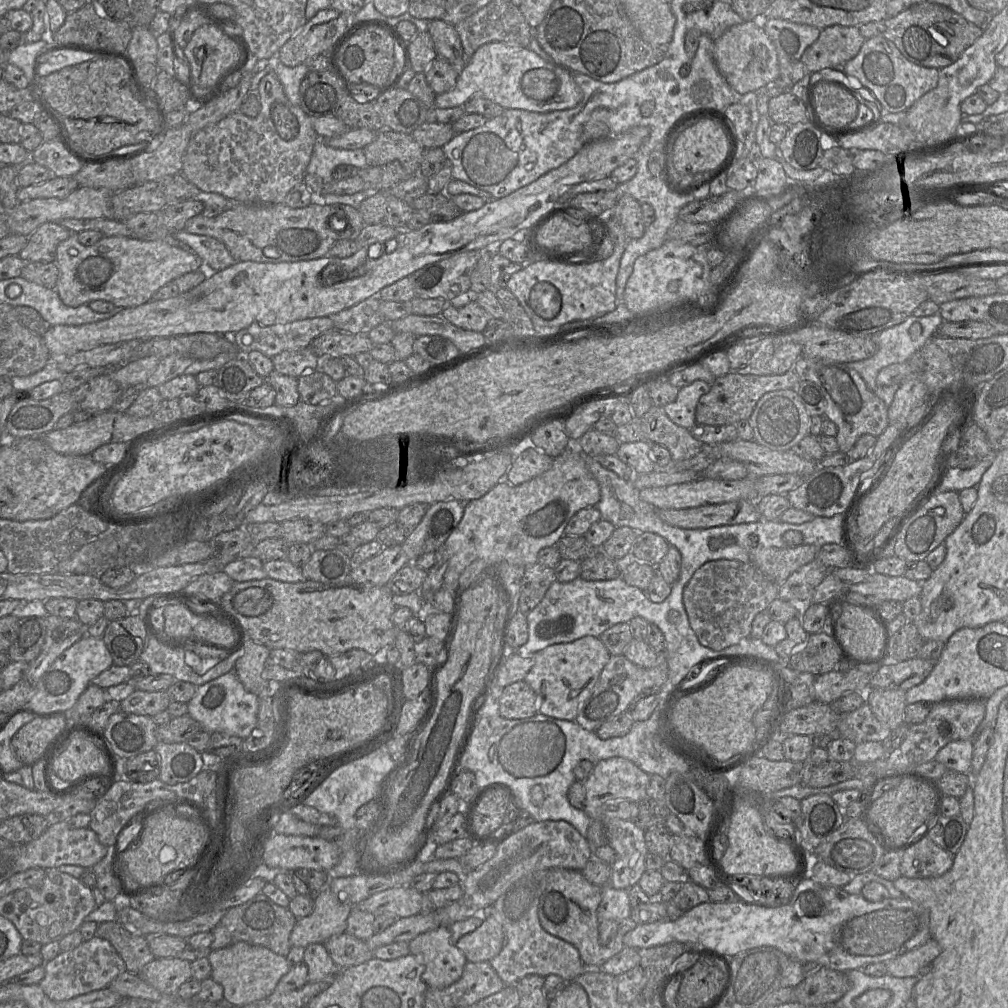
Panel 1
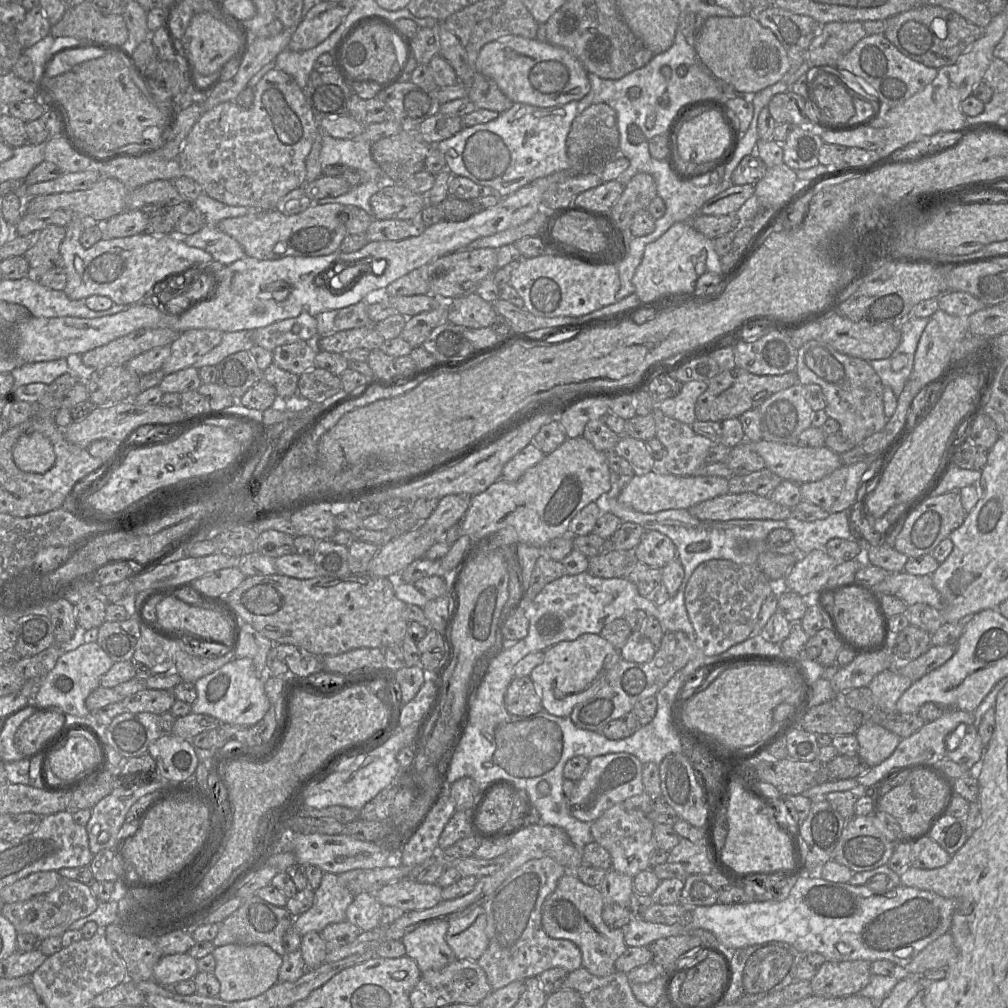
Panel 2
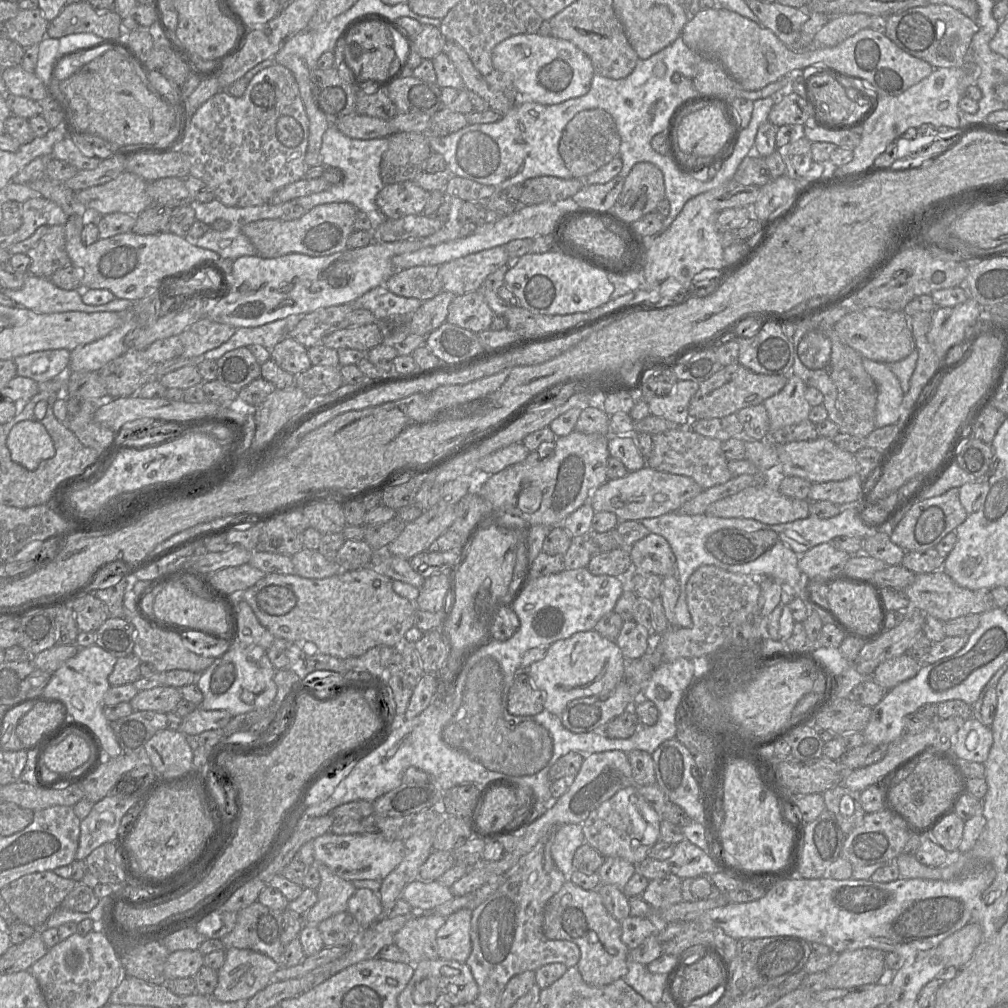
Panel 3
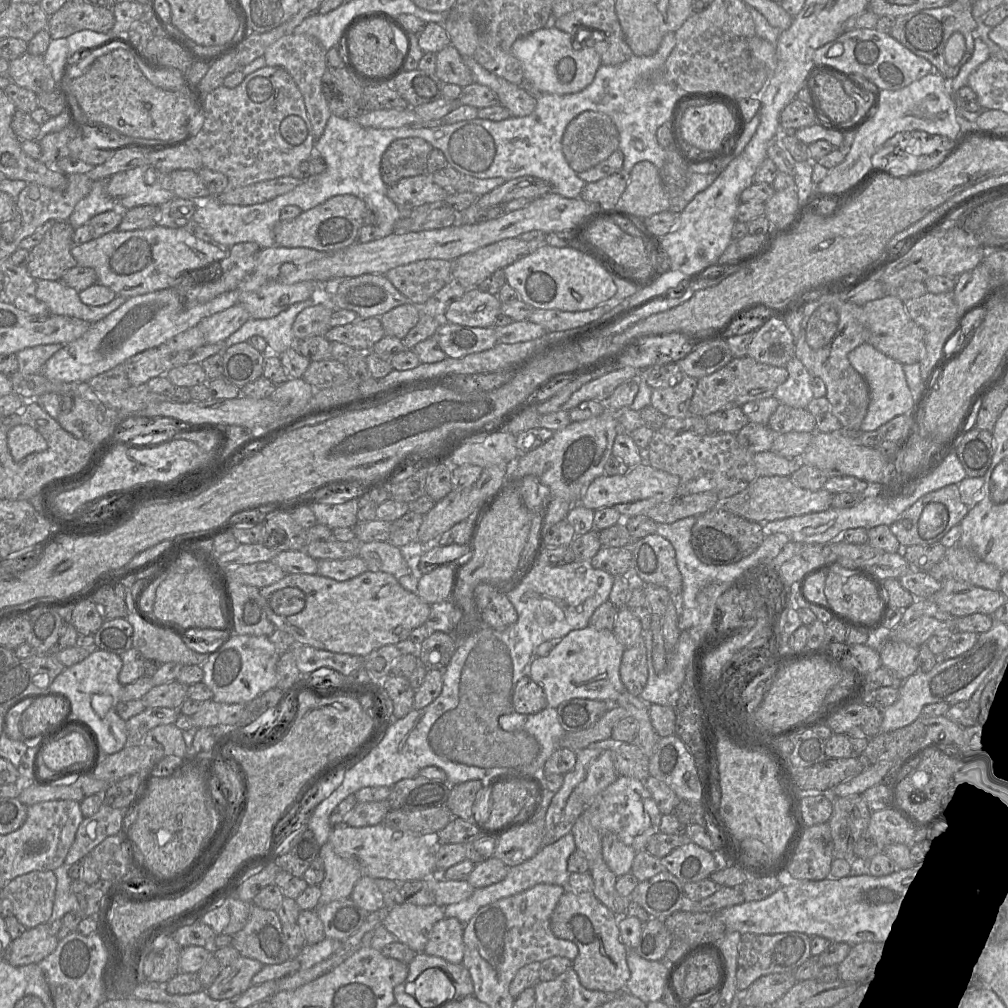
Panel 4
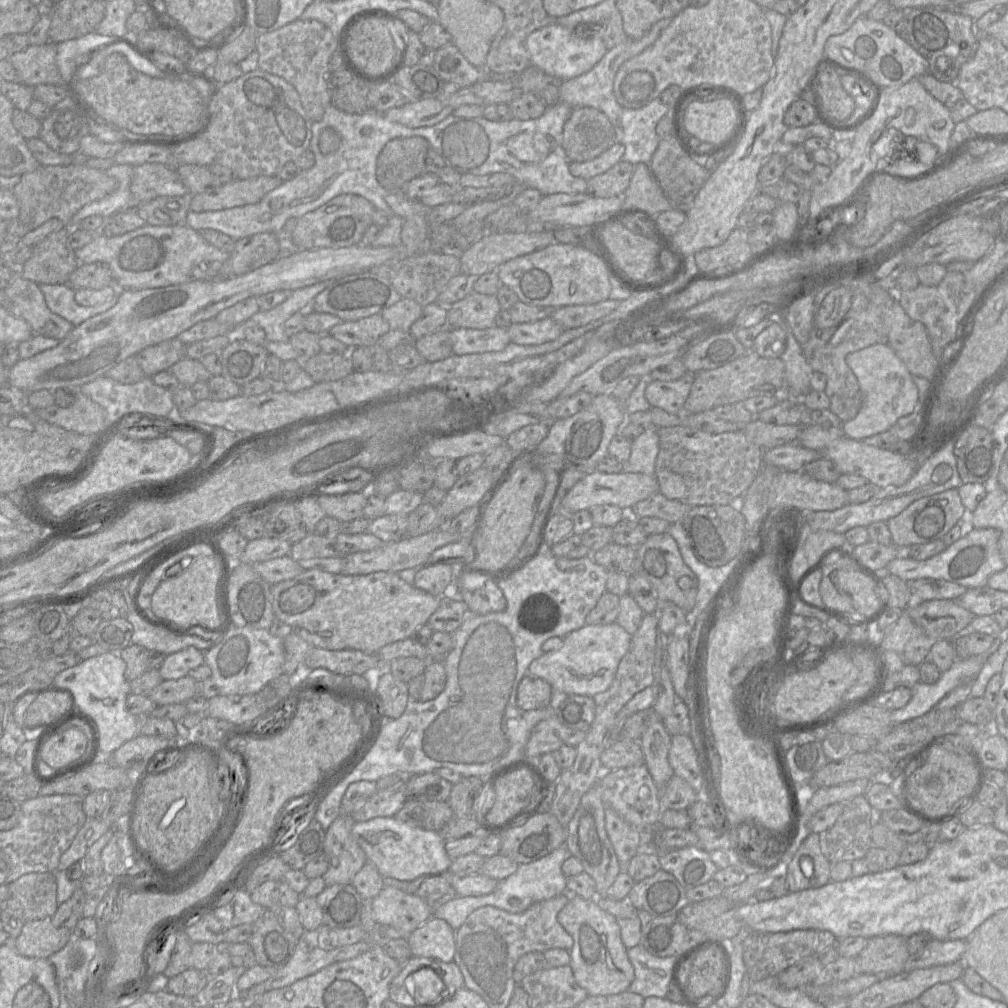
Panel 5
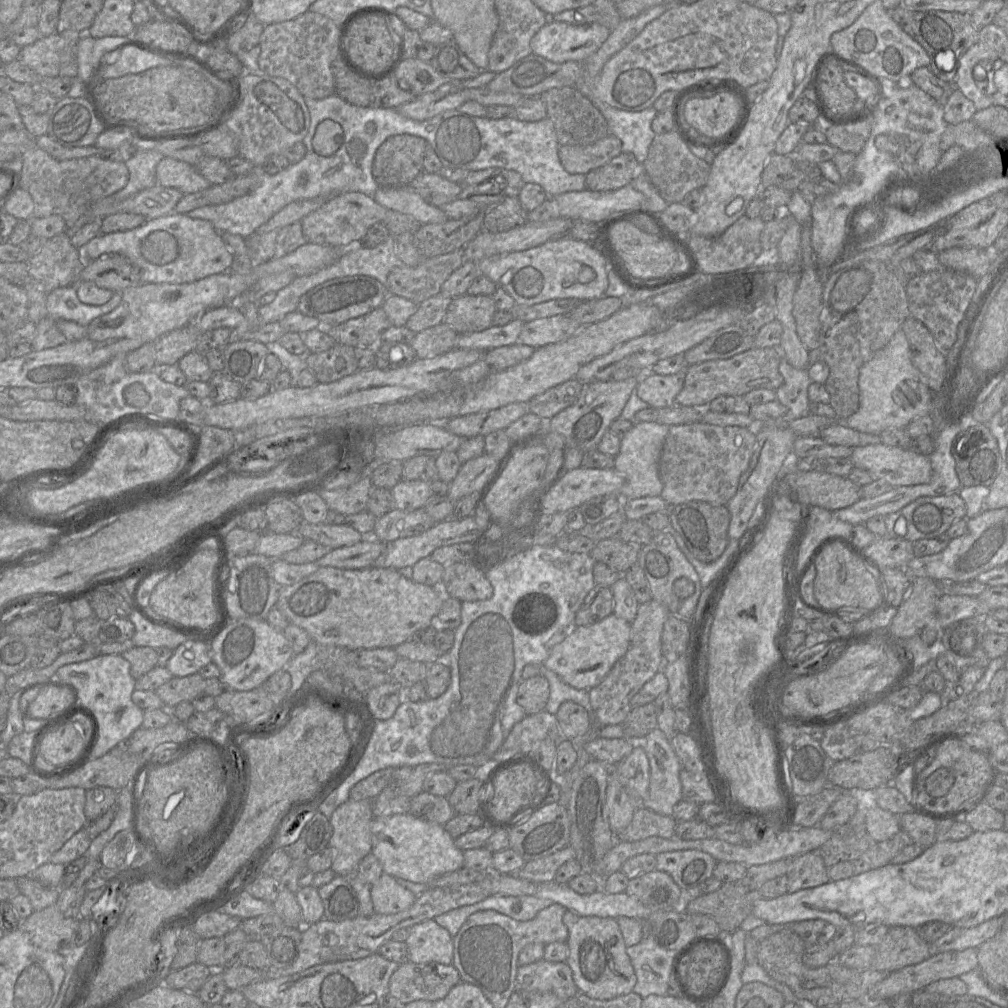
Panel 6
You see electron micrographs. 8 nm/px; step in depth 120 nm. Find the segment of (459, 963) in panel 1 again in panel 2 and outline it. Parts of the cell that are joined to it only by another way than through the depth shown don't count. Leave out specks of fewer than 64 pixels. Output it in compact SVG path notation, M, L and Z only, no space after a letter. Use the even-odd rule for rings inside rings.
M448 921L420 925L401 939L405 956L414 960L421 973L440 970L456 960L445 941Z

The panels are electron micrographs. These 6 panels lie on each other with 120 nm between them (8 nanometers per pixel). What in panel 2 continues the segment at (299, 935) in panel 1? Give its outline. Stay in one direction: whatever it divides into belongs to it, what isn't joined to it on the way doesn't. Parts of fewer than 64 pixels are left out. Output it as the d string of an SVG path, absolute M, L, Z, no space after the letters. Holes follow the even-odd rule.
M324 873L320 886L314 891L312 907L294 918L293 928L304 936L310 932L320 933L329 924L346 920L346 910L354 895L338 882L337 875Z

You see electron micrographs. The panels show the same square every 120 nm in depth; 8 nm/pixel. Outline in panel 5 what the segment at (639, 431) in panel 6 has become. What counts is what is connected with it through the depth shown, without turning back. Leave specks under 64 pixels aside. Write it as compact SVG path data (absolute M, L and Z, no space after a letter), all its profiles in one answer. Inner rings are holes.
M651 419L651 425L648 426L645 431L631 443L630 457L625 464L625 471L623 472L633 472L648 476L655 476L655 463L659 452L658 429L659 428L652 424Z

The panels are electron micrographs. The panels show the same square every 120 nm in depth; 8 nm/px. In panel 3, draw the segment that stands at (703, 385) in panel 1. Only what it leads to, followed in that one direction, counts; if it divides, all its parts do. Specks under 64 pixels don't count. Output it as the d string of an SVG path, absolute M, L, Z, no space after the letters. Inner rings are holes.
M678 380L675 389L667 396L656 396L649 402L650 415L662 417L678 425L689 425L689 404L700 384Z

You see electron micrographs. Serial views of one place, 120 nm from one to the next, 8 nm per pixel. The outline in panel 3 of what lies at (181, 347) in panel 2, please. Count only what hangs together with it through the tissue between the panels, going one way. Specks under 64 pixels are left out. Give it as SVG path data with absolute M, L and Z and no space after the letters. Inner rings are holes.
M207 317L197 320L187 327L180 335L183 345L181 356L186 358L197 358L208 350L214 349L226 342L234 333L236 328L215 322Z

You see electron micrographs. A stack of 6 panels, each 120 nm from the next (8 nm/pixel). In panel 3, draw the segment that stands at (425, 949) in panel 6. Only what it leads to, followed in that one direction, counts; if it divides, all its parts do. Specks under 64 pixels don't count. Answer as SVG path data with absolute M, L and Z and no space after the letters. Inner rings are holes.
M462 908L449 915L436 933L438 958L465 963L471 953L472 910Z

